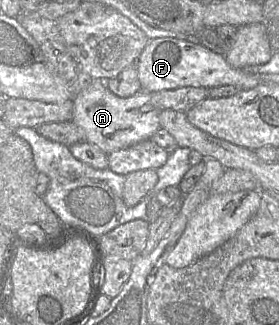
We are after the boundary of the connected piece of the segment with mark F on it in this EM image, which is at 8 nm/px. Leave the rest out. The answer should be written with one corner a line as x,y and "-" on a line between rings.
172,37
151,39
135,65
138,70
141,91
147,93
182,87
210,89
224,85
232,85
245,90
254,88
260,83
259,75
250,70
232,67
225,56
209,50
195,40

